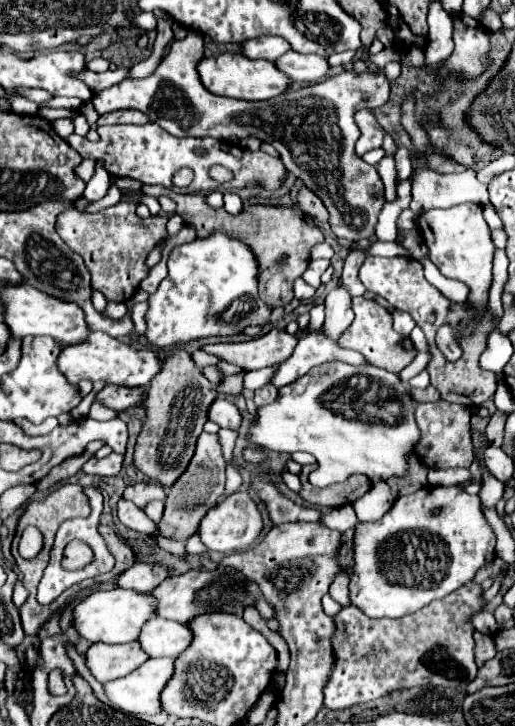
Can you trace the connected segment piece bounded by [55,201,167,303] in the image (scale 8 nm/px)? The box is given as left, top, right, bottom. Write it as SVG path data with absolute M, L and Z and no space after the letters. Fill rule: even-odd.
M127 201L99 213L83 213L77 207L71 207L59 213L55 229L59 237L85 259L85 265L93 275L93 289L101 291L107 301L125 303L149 275L145 261L151 249L167 237L167 215L139 219L135 213L135 203Z

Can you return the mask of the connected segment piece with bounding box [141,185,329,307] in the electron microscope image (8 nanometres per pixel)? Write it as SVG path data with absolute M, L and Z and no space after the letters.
M143 185L141 190L156 198L167 195L169 199L173 199L177 203L177 213L181 217L187 217L185 221L195 227L197 237L207 237L211 231L223 229L229 235L235 235L235 237L247 241L247 245L251 245L251 249L255 249L255 255L259 257L259 267L261 267L259 295L263 297L263 301L271 303L273 307L279 307L281 301L285 305L293 299L293 281L305 273L305 269L309 267L309 261L311 261L311 249L323 241L321 229L315 225L309 225L307 217L315 217L320 222L327 222L329 219L329 212L321 199L305 185L299 189L297 203L291 207L251 205L251 207L245 207L239 215L231 215L223 207L213 209L211 205L207 205L205 195L201 195L201 193L179 195L161 185Z

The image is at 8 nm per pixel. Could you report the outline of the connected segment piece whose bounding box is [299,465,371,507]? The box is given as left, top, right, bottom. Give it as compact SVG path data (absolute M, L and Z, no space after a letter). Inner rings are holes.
M305 465L301 471L301 499L305 499L311 505L317 507L343 507L347 503L355 503L361 495L365 495L371 489L371 481L365 475L351 475L343 483L329 485L325 489L313 487L309 483L309 473L315 469L315 465Z

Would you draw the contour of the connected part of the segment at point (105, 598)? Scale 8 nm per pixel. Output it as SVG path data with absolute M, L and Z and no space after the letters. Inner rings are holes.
M131 589L97 591L73 607L73 625L77 633L91 643L131 643L139 637L139 629L155 615L155 601L149 595Z

